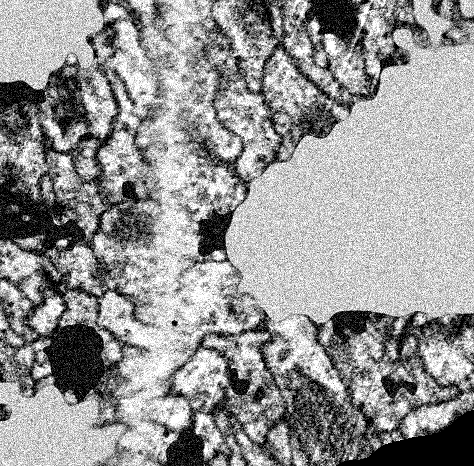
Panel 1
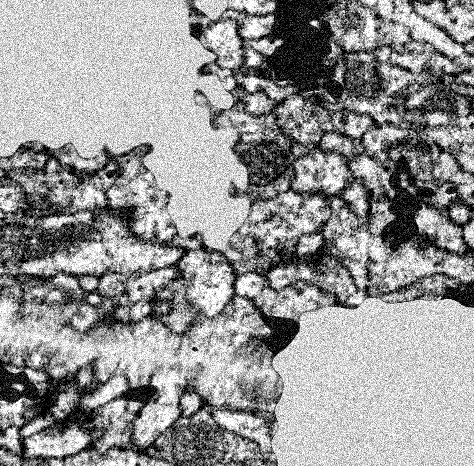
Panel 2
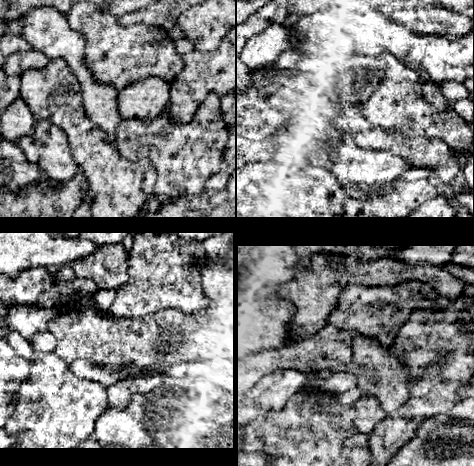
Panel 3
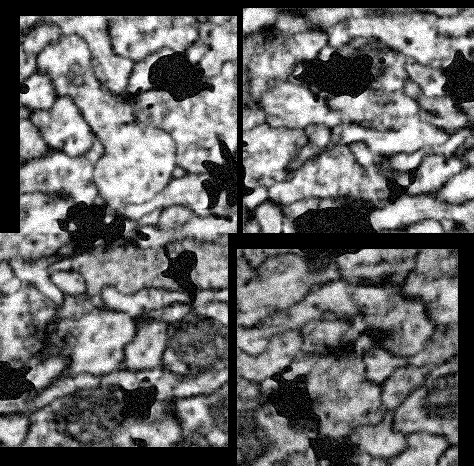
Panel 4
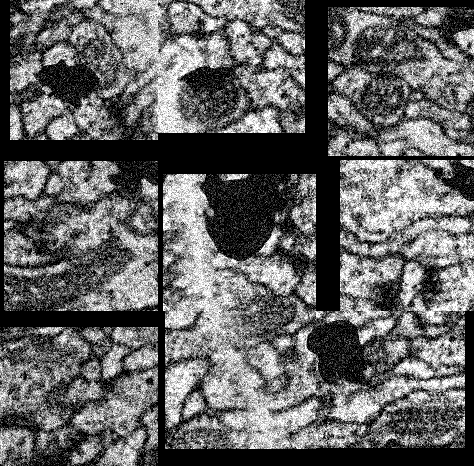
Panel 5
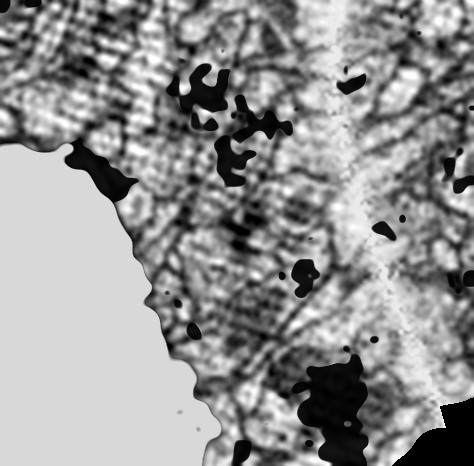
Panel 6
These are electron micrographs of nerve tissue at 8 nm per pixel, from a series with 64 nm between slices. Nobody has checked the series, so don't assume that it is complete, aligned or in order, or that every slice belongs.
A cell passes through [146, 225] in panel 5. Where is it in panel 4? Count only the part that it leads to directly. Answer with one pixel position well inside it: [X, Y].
[137, 164]

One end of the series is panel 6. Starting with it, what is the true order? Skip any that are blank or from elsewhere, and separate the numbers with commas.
6, 3, 4, 1, 2, 5

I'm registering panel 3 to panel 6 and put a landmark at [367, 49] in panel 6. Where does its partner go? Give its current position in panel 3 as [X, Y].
[411, 173]

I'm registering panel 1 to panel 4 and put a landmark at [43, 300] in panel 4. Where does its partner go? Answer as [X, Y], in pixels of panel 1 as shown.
[424, 330]

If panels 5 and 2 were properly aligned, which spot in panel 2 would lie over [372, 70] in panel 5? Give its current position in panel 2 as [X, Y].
[406, 125]

